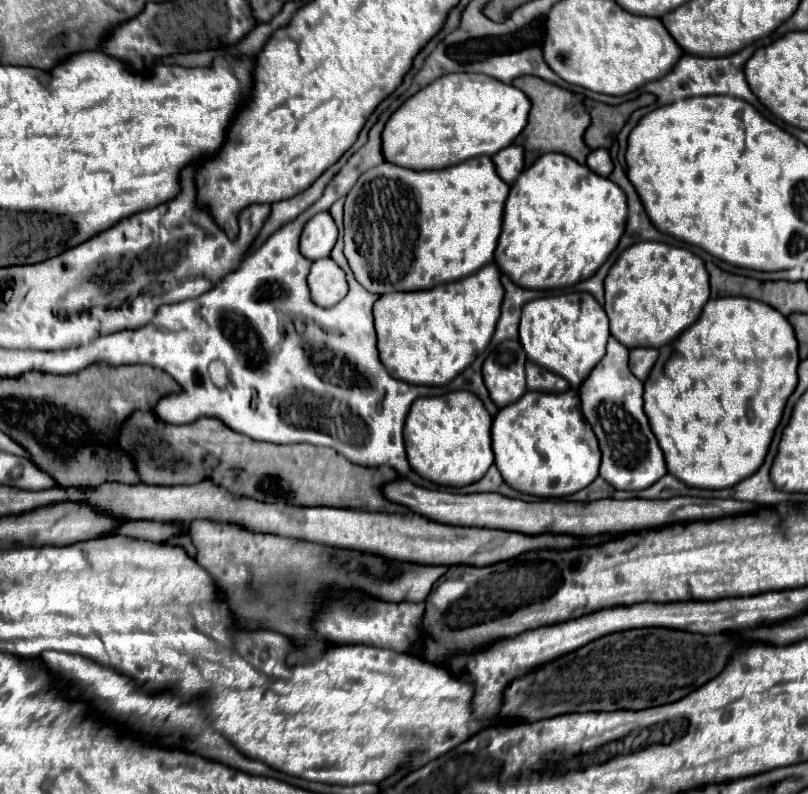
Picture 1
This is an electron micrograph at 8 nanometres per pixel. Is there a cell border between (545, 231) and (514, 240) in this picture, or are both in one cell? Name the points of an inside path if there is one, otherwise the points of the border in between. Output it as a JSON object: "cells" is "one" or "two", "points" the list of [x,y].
{"cells":"one","points":[[519,236]]}

